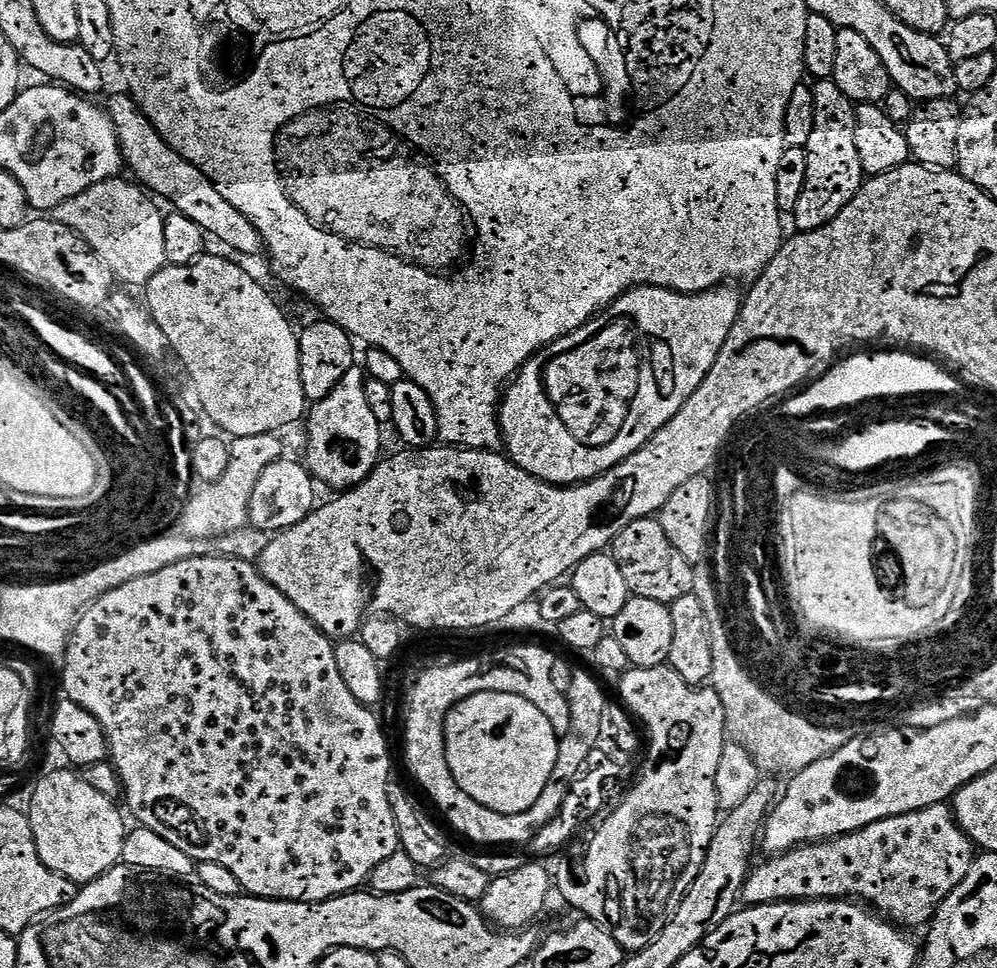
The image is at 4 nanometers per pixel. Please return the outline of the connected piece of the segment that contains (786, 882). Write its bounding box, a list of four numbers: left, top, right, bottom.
[742,803,978,930]

